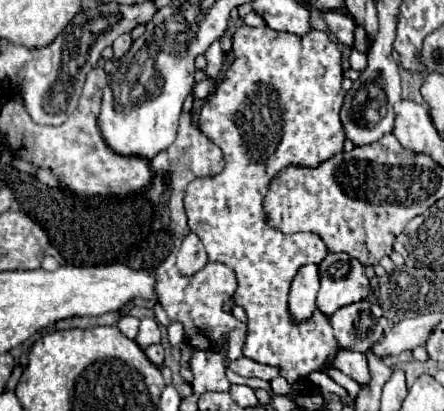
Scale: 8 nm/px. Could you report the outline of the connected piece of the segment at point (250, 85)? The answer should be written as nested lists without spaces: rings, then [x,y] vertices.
[[[243,25],[234,34],[234,62],[226,70],[222,82],[216,88],[216,94],[210,102],[206,102],[198,116],[200,132],[220,146],[224,152],[224,170],[210,178],[196,178],[190,182],[184,206],[188,214],[190,230],[200,236],[210,262],[222,262],[230,266],[236,274],[238,288],[234,292],[234,302],[242,306],[248,314],[248,334],[244,344],[244,356],[278,366],[282,376],[292,384],[294,392],[304,390],[304,376],[312,370],[322,370],[322,366],[330,364],[336,354],[336,338],[332,334],[332,326],[322,312],[316,312],[310,320],[296,324],[288,312],[288,288],[296,276],[296,272],[304,264],[320,264],[328,250],[324,242],[316,234],[294,233],[282,234],[266,224],[266,216],[262,210],[262,200],[268,192],[270,180],[288,164],[298,166],[318,166],[330,156],[342,150],[346,140],[344,128],[340,124],[340,106],[344,100],[342,90],[342,66],[340,66],[340,50],[328,38],[326,32],[312,30],[306,36],[278,32],[268,26],[252,27]]]

